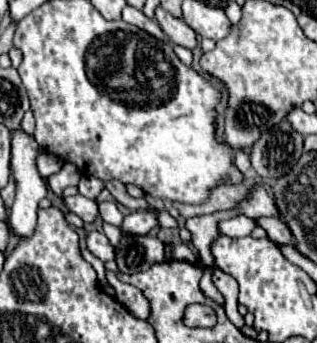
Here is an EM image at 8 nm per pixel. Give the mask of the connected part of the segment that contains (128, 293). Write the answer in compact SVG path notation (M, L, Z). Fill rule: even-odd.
M106 272L106 280L112 284L112 288L116 290L116 300L120 300L120 304L132 312L132 316L140 318L140 320L146 320L148 318L148 312L150 312L150 304L148 300L144 298L144 294L134 288L132 284L124 284L116 278L114 272Z

